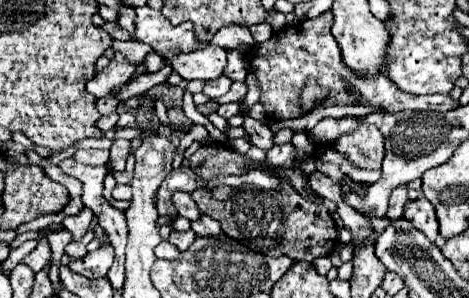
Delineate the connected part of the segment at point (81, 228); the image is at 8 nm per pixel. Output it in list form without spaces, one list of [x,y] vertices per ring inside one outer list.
[[[84,207],[84,209],[80,212],[80,216],[68,216],[63,220],[62,224],[64,228],[72,233],[73,236],[79,236],[79,239],[73,239],[75,241],[80,240],[84,237],[92,218],[93,211],[87,207]]]

